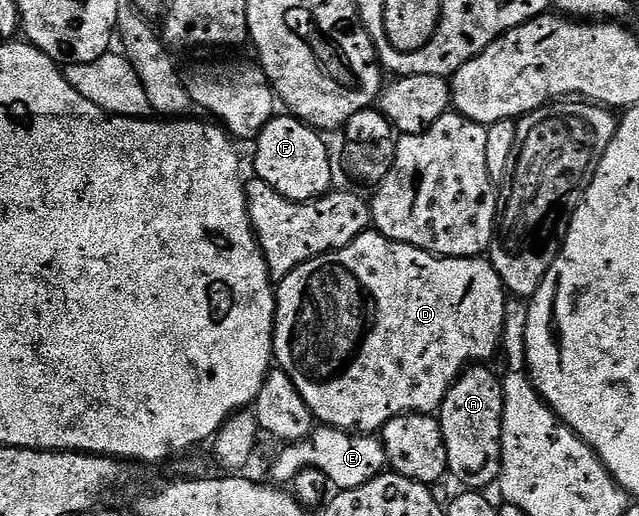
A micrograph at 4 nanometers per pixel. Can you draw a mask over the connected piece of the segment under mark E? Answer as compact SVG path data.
M323 424L317 425L303 442L285 445L283 449L272 462L271 481L276 484L291 484L298 471L313 466L318 468L318 472L326 472L329 483L337 491L362 488L362 484L385 473L388 466L386 448L379 437L371 434L347 434L345 430Z

